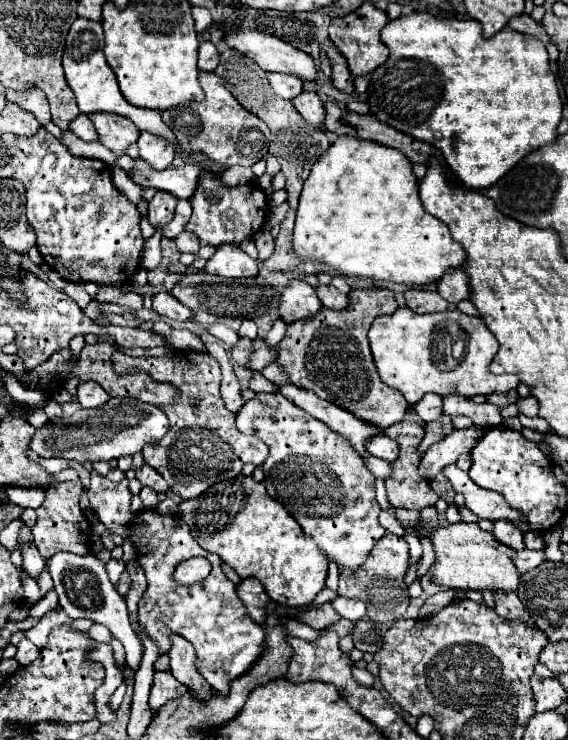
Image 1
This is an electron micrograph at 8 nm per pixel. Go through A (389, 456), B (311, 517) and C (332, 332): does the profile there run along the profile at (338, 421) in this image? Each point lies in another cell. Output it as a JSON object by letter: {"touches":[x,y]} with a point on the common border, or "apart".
{"A":{"touches":[371,438]},"B":{"touches":[322,421]},"C":{"touches":[337,405]}}

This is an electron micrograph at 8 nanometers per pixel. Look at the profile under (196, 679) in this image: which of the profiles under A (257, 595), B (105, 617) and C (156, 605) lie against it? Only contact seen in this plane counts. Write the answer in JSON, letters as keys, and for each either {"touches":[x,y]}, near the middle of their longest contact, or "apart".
{"A":"apart","B":"apart","C":{"touches":[195,654]}}

